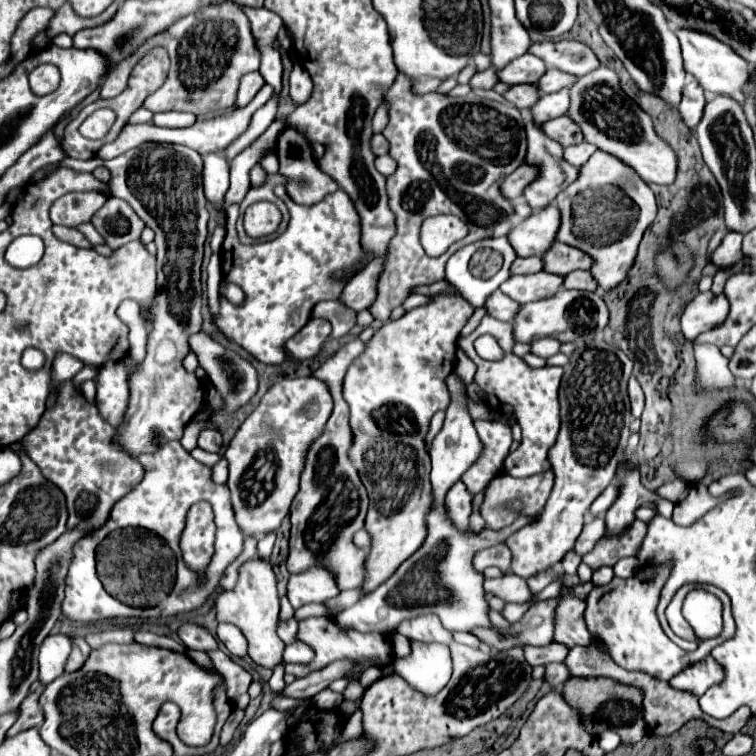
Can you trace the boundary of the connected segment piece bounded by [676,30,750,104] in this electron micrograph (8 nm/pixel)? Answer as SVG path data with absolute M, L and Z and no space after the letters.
M676 30L676 36L682 44L684 70L688 74L692 74L708 94L730 96L742 104L744 102L744 86L750 78L748 62L740 60L740 56L736 56L736 52L732 52L726 44L720 44L720 40L712 40L712 36L704 36L704 32Z

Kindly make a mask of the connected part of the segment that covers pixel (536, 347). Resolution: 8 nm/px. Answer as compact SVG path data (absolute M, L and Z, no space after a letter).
M544 338L544 340L534 340L530 344L530 352L534 356L540 356L540 358L550 358L554 354L558 354L558 348L560 348L560 342L558 340L552 340L552 338Z

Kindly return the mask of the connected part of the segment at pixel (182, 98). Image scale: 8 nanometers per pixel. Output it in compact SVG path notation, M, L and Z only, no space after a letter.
M222 2L182 16L164 32L148 38L144 46L138 46L112 70L110 76L106 76L106 80L102 82L100 98L118 96L126 88L134 64L142 58L142 54L146 54L146 50L154 46L164 46L168 50L172 66L166 82L144 100L143 107L152 112L178 110L202 116L232 108L240 78L248 72L258 70L260 66L260 50L256 46L256 38L252 36L248 16L234 2Z

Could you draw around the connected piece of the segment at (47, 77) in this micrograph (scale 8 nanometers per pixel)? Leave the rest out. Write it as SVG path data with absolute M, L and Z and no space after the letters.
M38 66L30 72L30 88L36 96L44 96L44 94L50 94L58 88L60 84L60 74L58 74L58 68L56 66Z

